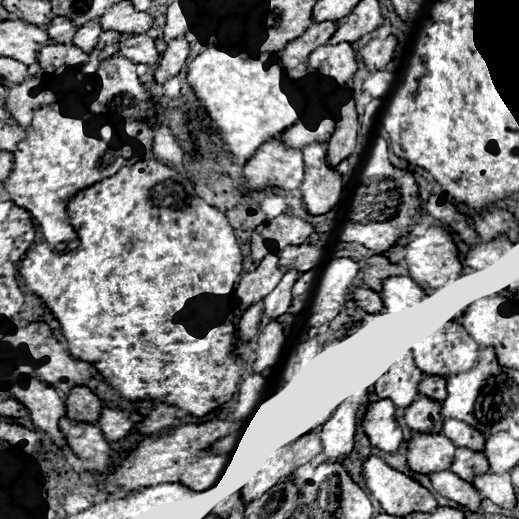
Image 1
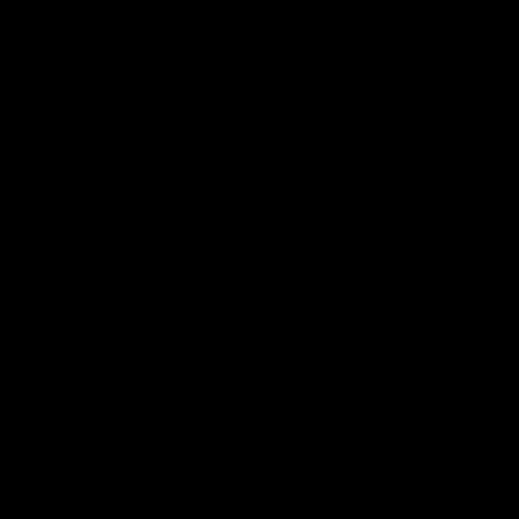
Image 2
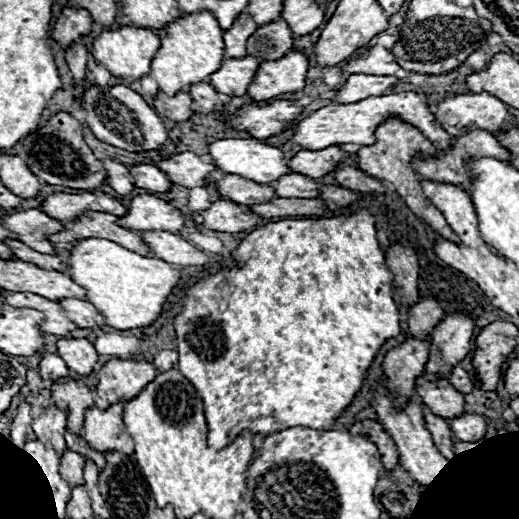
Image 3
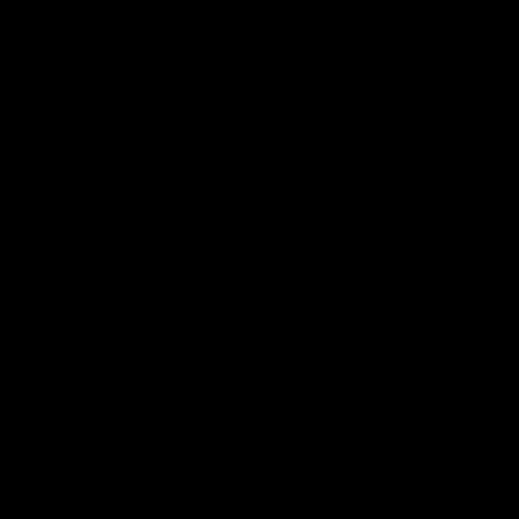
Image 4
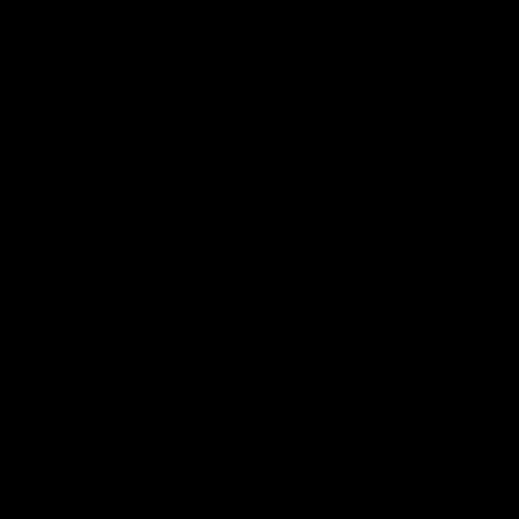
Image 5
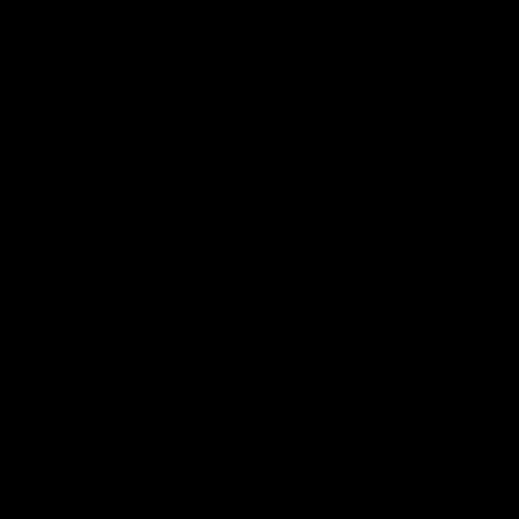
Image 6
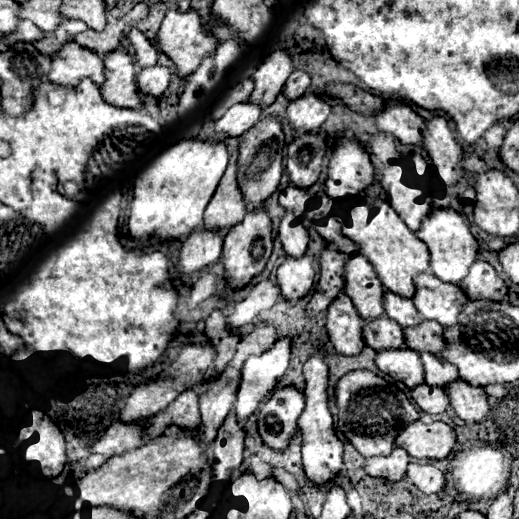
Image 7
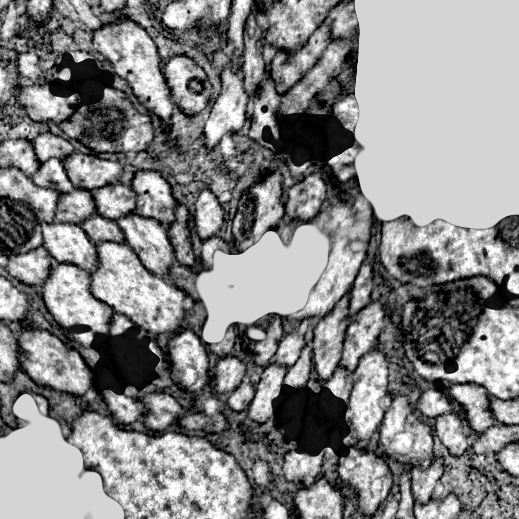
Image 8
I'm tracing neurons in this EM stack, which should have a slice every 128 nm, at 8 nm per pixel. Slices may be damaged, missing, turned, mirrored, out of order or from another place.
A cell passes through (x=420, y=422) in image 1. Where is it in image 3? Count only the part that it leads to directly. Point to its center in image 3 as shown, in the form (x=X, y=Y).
(x=271, y=41)

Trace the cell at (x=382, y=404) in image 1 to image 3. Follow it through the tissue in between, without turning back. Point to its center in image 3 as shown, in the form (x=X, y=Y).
(x=288, y=69)

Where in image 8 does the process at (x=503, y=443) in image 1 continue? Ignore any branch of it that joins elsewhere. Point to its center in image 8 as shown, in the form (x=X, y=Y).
(x=2, y=215)

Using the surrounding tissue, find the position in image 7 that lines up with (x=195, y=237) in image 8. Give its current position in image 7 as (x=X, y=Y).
(x=303, y=274)

